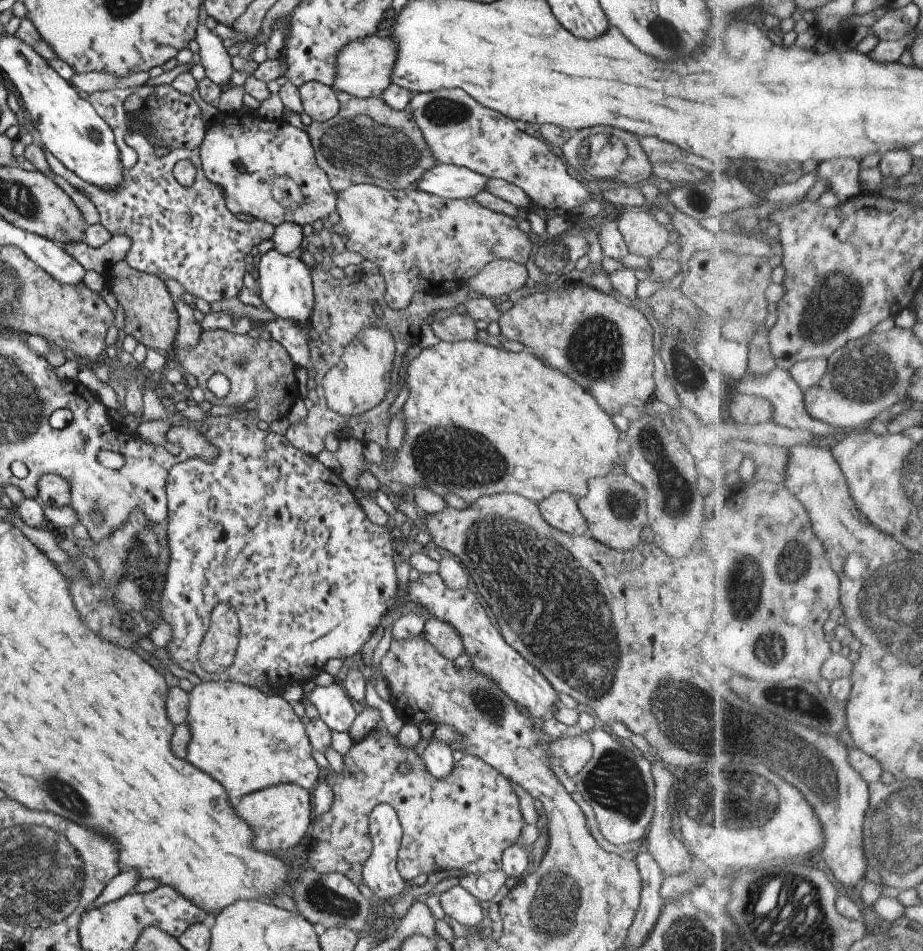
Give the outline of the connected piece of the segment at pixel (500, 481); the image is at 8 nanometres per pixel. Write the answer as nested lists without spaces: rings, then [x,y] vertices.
[[[475,338],[461,341],[440,340],[435,346],[423,348],[419,355],[409,362],[406,368],[405,383],[407,383],[409,396],[400,409],[405,423],[405,432],[403,432],[401,446],[393,450],[395,454],[390,474],[396,483],[411,489],[424,487],[443,500],[447,494],[455,494],[469,505],[483,494],[512,493],[537,504],[553,492],[563,492],[573,498],[585,497],[586,483],[591,478],[608,475],[615,465],[615,460],[619,459],[619,450],[623,448],[617,438],[617,428],[612,424],[610,416],[595,403],[595,400],[587,392],[583,392],[581,386],[578,386],[571,378],[563,375],[559,370],[545,366],[528,350],[510,352],[487,346],[487,344],[477,342]]]

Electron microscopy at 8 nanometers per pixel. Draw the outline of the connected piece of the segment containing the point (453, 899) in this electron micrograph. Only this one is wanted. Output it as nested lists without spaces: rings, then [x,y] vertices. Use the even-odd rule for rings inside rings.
[[[458,885],[438,895],[439,905],[441,905],[445,915],[464,926],[475,927],[480,925],[485,913],[480,908],[477,898],[471,896],[467,890],[463,890]]]

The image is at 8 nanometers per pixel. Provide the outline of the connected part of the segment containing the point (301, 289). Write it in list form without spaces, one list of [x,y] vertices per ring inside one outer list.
[[[276,251],[265,252],[257,262],[257,280],[255,291],[261,299],[262,308],[273,313],[277,319],[288,319],[305,323],[310,319],[314,296],[310,270],[299,260],[297,254],[281,255]]]

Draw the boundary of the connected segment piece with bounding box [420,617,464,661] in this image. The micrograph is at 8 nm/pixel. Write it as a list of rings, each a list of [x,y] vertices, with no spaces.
[[[434,617],[425,620],[422,627],[421,637],[437,650],[441,657],[453,661],[464,652],[460,637],[447,622]]]

